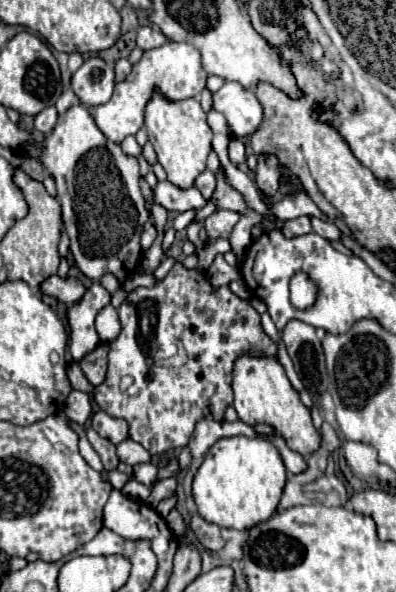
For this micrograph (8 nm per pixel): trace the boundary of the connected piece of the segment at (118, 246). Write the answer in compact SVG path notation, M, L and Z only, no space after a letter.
M76 104L58 116L54 132L46 136L42 164L56 182L58 200L62 204L64 228L70 236L70 252L82 274L96 282L106 272L112 272L118 280L130 278L142 258L140 232L144 230L144 224L148 220L148 210L144 208L144 198L138 186L138 160L134 156L126 156L118 144L112 144L96 126L90 110L84 104Z

